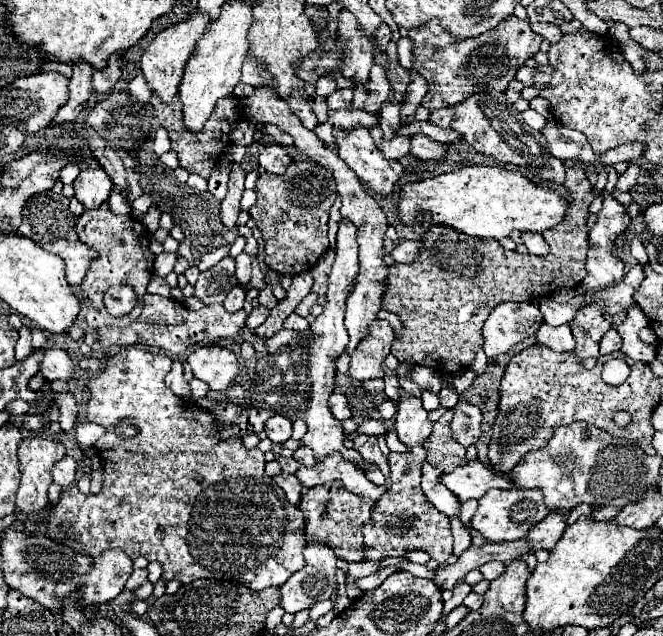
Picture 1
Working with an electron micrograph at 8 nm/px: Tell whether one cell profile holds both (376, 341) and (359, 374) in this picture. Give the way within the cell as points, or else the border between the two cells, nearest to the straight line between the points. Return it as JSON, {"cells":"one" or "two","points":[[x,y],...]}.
{"cells":"one","points":[[376,363]]}

